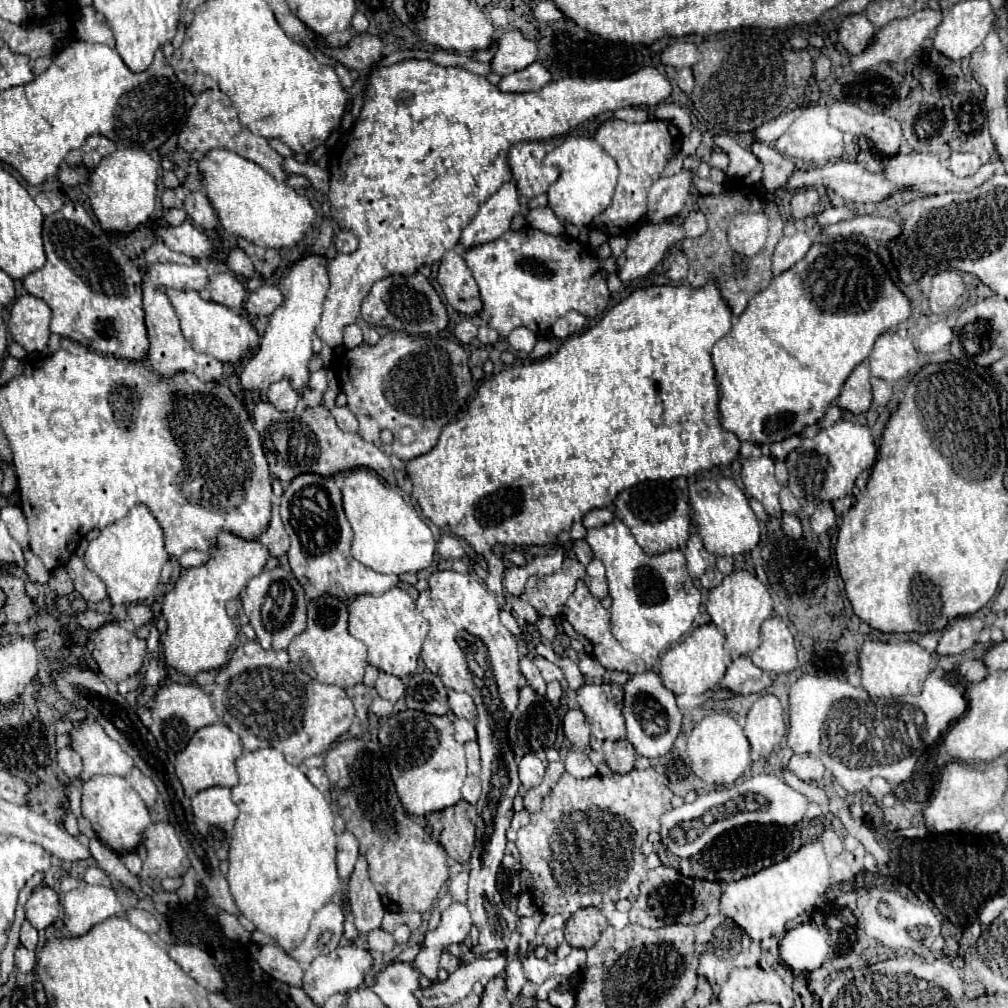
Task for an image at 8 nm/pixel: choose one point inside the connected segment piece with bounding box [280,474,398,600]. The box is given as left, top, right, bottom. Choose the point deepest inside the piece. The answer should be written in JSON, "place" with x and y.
{"place":[311,509]}

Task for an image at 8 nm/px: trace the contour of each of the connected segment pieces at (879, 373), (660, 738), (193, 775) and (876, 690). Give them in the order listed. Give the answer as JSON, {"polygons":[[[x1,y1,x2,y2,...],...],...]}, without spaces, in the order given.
{"polygons":[[[884,332,882,336,878,336,868,360,872,376,894,382,904,378,916,366,916,358,918,352,910,338]],[[644,672,644,674,634,674,626,684,624,684,624,718,626,718,626,732,630,744,636,748,636,754,646,756,646,758,658,758,664,756,682,726,682,714,674,702,674,694,666,690,660,682,660,676,654,672]],[[216,722,212,726,200,728,190,744,176,756,174,760,174,768,176,768,176,776,184,786,186,796,194,796,206,788,212,786,226,786,232,788,234,784,238,784,238,774,236,774,236,760,242,756,242,742,240,736,234,734,226,724]],[[864,642,860,652,862,688,874,698,900,698,904,694,922,692,924,680,934,666,932,654,922,650,914,642,886,644,886,642]]]}

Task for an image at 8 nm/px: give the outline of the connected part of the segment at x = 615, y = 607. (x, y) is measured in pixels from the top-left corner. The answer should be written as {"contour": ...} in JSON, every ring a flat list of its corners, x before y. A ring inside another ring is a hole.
{"contour":[[614,520,602,528,592,528,586,534,594,556,606,566,612,608,610,632,614,640,636,660,644,662,644,671,654,670,651,662,662,664,664,654,678,644,692,630,694,616,700,608,700,590,686,572,686,558,682,550,648,556,636,544,624,522]]}

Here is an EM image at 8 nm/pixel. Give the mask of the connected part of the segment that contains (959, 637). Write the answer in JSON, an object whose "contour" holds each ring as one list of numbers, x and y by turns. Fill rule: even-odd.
{"contour":[[960,616,952,620,938,640,938,656,950,656,950,654,964,654,972,650,980,642,980,632,984,624,976,616]]}

